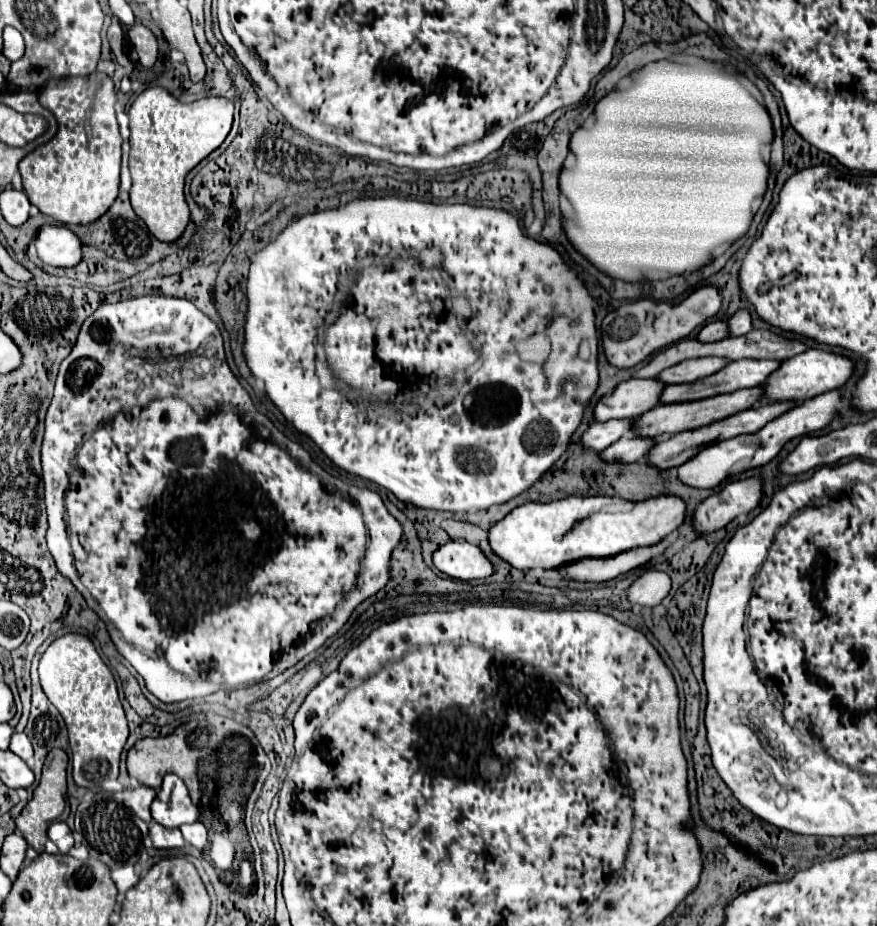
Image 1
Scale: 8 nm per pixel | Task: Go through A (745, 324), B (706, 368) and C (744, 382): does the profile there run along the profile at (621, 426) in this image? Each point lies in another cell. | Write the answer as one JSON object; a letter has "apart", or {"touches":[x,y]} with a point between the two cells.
{"A":"apart","B":"apart","C":"apart"}

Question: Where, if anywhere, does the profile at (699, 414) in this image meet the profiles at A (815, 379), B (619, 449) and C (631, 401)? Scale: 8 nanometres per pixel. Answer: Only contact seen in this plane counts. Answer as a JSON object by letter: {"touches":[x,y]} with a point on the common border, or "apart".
{"A":{"touches":[763,392]},"B":{"touches":[644,436]},"C":{"touches":[649,410]}}

